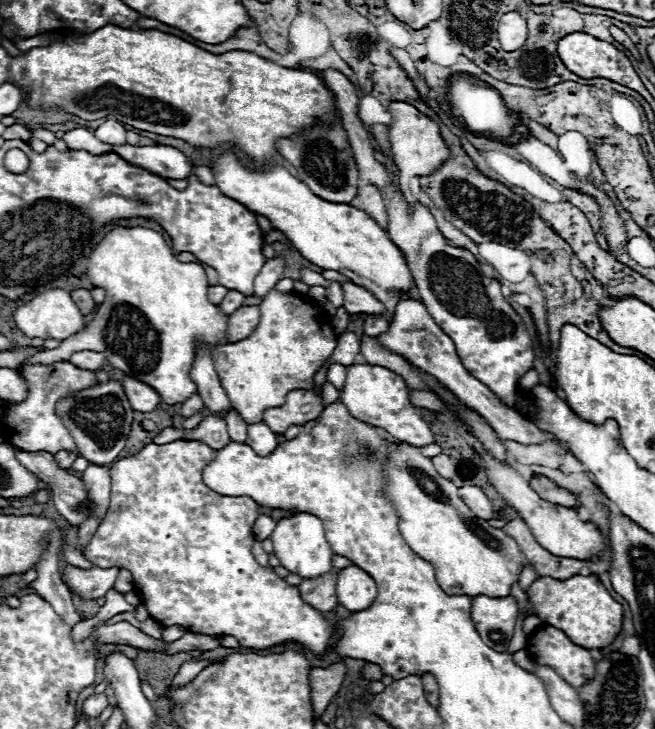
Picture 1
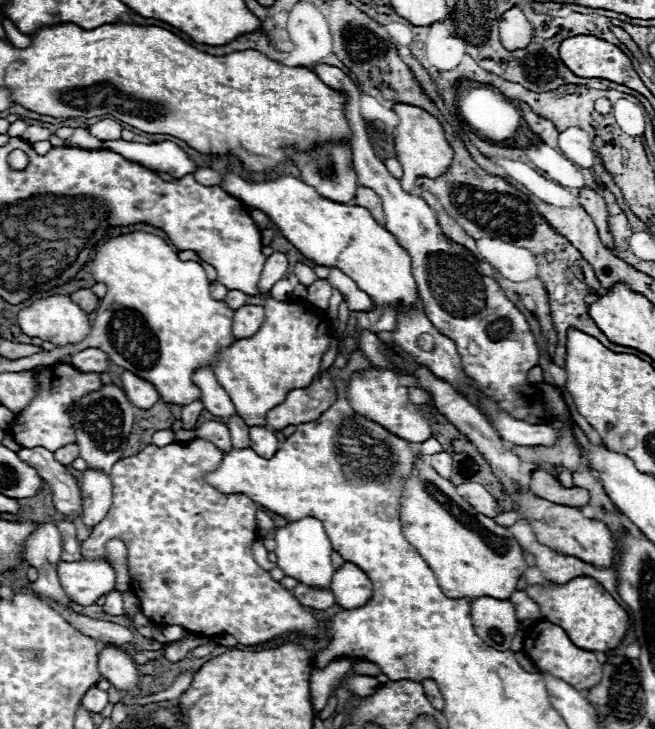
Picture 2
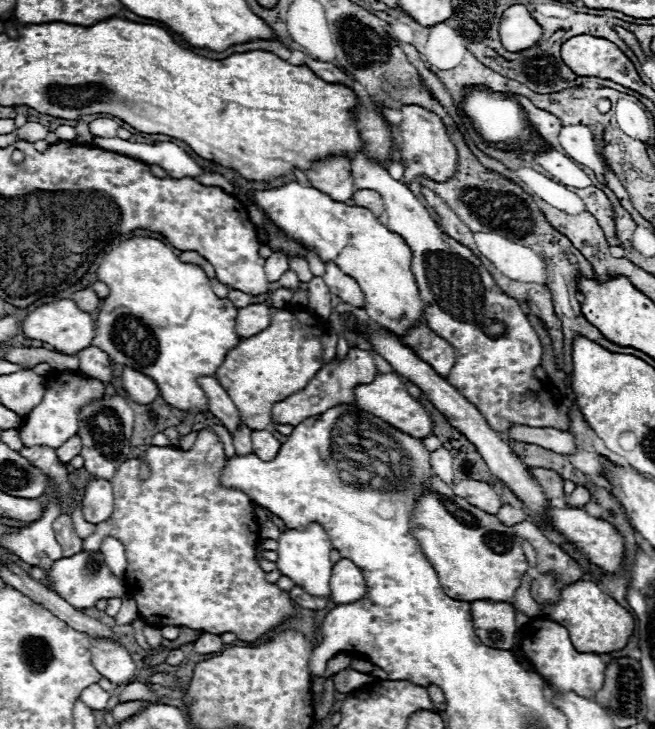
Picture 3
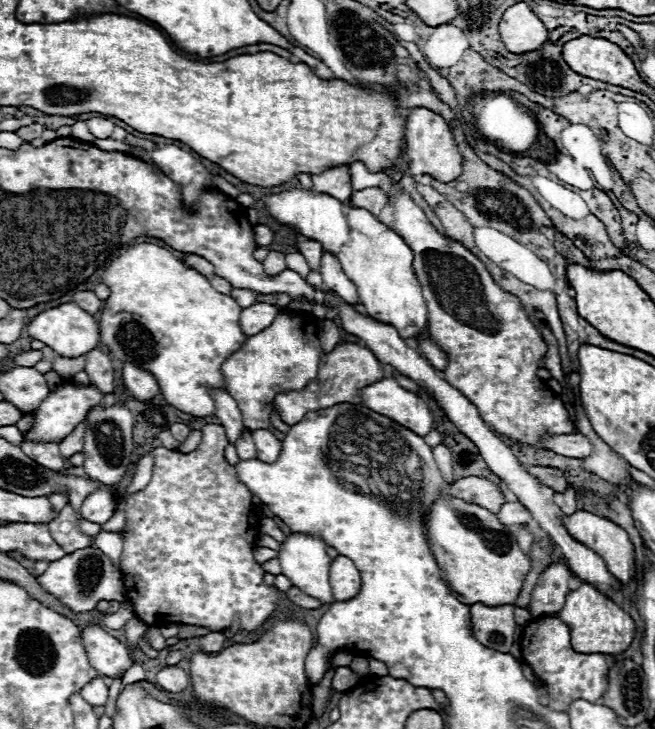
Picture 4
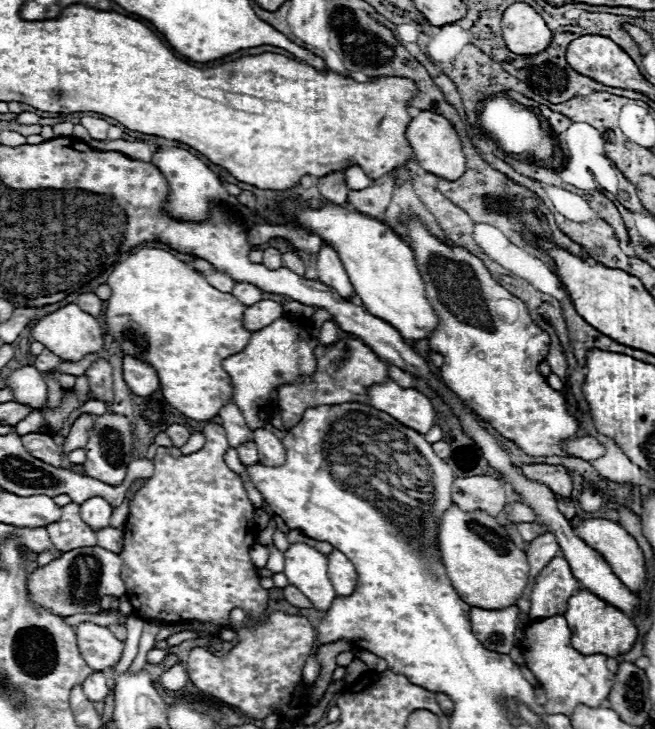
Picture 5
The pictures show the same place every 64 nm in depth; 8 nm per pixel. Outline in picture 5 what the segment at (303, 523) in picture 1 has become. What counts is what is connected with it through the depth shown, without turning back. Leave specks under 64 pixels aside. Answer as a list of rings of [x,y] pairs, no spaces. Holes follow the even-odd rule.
[[[304,542],[290,544],[284,552],[284,574],[292,586],[314,602],[316,610],[328,610],[334,602],[336,592],[328,580],[328,558],[314,546]]]

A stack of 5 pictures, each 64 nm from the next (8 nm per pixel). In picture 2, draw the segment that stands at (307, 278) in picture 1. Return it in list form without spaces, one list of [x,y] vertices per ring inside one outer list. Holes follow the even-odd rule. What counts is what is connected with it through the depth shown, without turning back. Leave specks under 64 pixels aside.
[[[296,264],[296,268],[294,268],[294,272],[296,272],[296,278],[298,278],[298,282],[300,284],[304,284],[304,286],[310,286],[310,284],[314,284],[316,280],[318,280],[318,276],[314,274],[314,270],[310,268],[310,266],[306,266],[306,264]]]

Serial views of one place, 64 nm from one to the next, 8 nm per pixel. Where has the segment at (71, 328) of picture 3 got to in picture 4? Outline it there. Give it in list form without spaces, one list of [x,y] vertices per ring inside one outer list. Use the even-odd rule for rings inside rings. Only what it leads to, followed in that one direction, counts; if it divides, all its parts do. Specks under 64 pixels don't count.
[[[66,302],[66,304],[60,304],[56,308],[36,314],[28,322],[28,334],[30,334],[30,338],[48,344],[58,356],[66,356],[66,358],[78,358],[78,356],[90,352],[92,348],[98,348],[98,338],[100,338],[98,322],[94,320],[94,316],[84,312],[74,302]]]

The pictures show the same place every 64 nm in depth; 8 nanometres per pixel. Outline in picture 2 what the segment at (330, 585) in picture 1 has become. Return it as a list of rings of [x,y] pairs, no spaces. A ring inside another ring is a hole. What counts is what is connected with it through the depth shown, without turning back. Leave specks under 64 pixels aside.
[[[298,584],[294,588],[294,596],[308,608],[314,608],[314,610],[328,610],[330,606],[334,606],[334,594],[330,588],[324,588],[324,590],[318,590],[318,588],[312,588],[312,586],[306,586],[306,584]]]

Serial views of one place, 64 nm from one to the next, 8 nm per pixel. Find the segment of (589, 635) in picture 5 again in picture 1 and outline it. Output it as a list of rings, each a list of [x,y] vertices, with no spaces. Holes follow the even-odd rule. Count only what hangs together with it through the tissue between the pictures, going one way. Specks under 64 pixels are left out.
[[[572,576],[566,580],[538,578],[528,588],[528,598],[536,616],[558,630],[562,630],[574,644],[582,648],[604,648],[612,644],[622,628],[622,604],[618,604],[602,586],[598,576]]]

